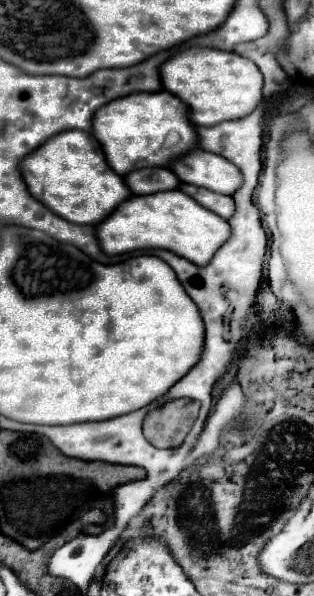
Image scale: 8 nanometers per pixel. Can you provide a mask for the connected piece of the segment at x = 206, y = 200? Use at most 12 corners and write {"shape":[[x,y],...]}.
{"shape":[[192,184],[180,190],[198,204],[222,216],[232,218],[236,204],[230,196],[216,194]]}

